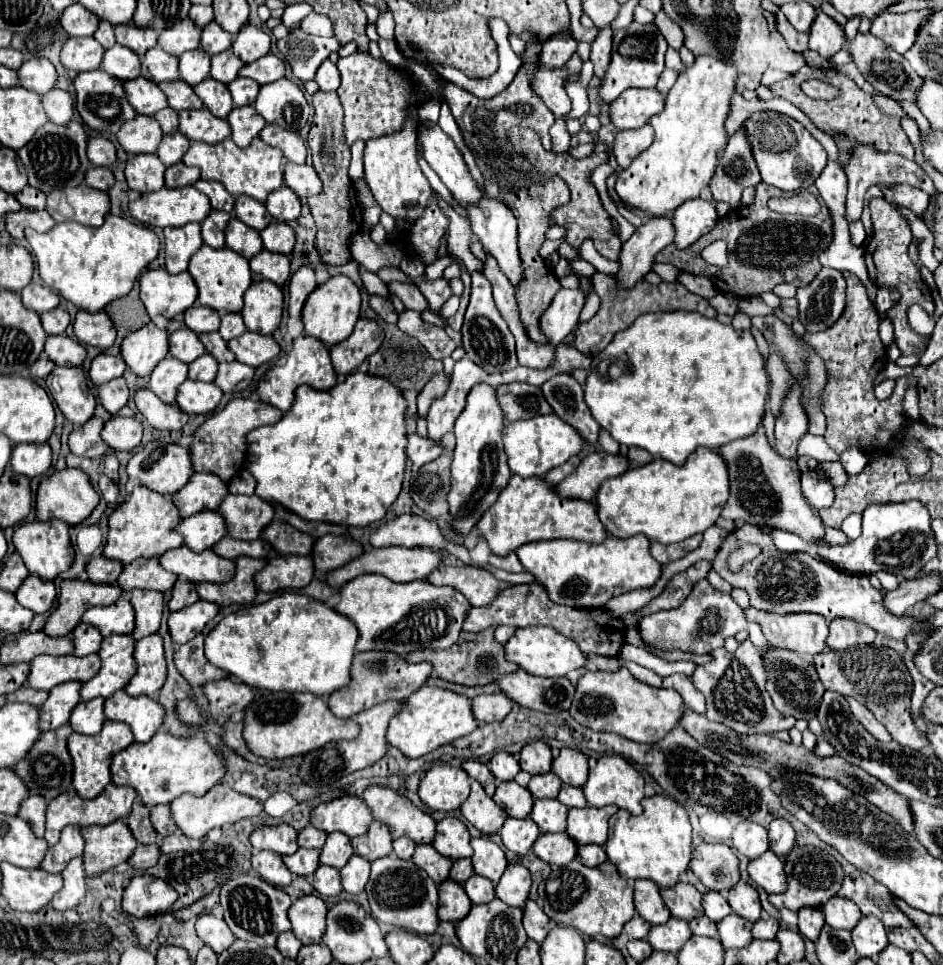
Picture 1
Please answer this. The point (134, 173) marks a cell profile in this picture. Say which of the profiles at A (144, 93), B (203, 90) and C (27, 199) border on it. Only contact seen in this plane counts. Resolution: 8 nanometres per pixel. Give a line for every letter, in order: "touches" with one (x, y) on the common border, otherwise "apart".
A: apart
B: apart
C: apart

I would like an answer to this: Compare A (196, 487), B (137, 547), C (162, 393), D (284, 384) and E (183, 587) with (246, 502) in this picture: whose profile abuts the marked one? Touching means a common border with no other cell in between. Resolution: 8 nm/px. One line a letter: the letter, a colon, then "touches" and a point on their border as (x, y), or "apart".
A: touches (222, 500)
B: apart
C: apart
D: apart
E: apart

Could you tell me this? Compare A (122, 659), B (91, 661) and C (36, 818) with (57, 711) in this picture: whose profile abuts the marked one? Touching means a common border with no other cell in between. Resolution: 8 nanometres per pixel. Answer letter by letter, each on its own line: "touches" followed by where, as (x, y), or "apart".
A: touches (79, 691)
B: touches (64, 682)
C: apart

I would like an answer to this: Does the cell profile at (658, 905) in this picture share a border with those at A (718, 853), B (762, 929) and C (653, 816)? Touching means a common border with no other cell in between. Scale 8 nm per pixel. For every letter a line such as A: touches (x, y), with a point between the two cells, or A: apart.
A: apart
B: apart
C: touches (649, 880)

